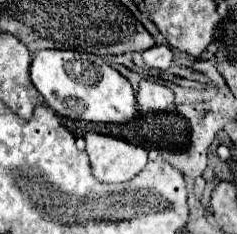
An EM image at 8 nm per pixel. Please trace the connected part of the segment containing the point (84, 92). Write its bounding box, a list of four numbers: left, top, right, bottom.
[31,50,137,124]

